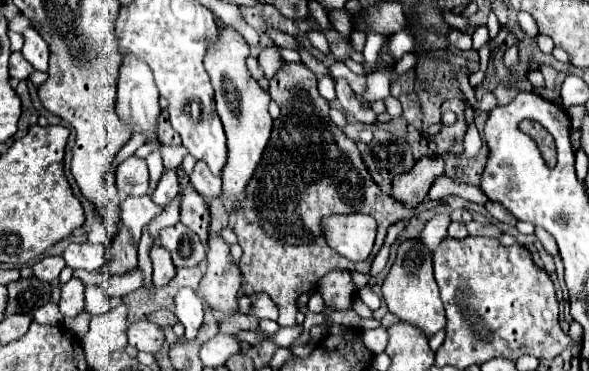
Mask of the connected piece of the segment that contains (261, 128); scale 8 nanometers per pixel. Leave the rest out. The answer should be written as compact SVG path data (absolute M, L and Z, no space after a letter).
M224 26L218 32L214 46L210 46L204 56L204 68L212 78L212 86L214 86L216 110L228 138L228 162L222 172L222 182L224 182L224 194L232 198L232 208L240 204L240 198L244 196L244 188L252 178L272 132L272 118L268 114L270 96L260 88L260 84L248 72L246 68L248 54L250 48L242 38L242 34L230 26Z

